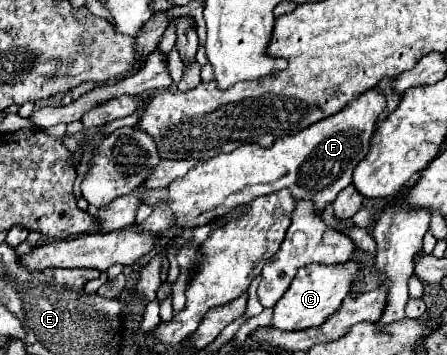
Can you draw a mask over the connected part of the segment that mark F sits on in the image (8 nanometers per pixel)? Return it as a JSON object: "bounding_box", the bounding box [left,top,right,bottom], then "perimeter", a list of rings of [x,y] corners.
{"bounding_box":[140,90,384,234],"perimeter":[[[368,90],[346,106],[346,110],[308,126],[294,136],[278,138],[268,148],[248,144],[230,154],[218,154],[216,158],[206,160],[168,186],[168,204],[156,206],[152,216],[140,224],[140,230],[160,234],[174,222],[178,222],[180,228],[208,224],[238,204],[248,204],[258,196],[272,194],[282,188],[288,188],[296,198],[310,198],[318,212],[324,210],[324,206],[334,202],[338,192],[352,182],[352,172],[368,154],[370,138],[384,106],[384,96],[376,90]]]}

